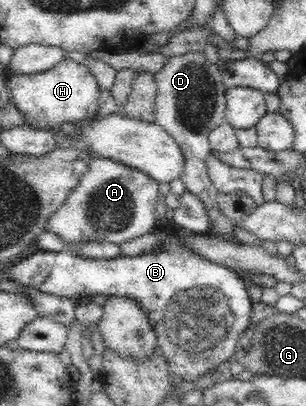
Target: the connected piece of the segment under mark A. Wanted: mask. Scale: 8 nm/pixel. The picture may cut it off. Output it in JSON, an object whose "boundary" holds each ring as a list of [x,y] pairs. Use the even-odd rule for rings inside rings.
{"boundary":[[[96,155],[90,159],[88,170],[80,177],[77,187],[71,190],[59,209],[49,217],[45,231],[56,233],[66,245],[84,244],[95,240],[105,240],[119,245],[134,237],[141,237],[153,231],[155,227],[155,205],[157,205],[157,195],[159,195],[158,183],[141,170],[130,168],[109,157]]]}

